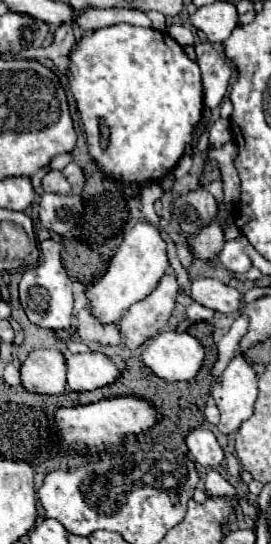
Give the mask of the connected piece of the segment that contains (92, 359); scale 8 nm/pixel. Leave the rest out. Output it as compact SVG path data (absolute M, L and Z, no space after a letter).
M100 352L68 354L66 372L68 372L68 388L74 392L96 390L100 386L112 384L120 374L114 362Z

